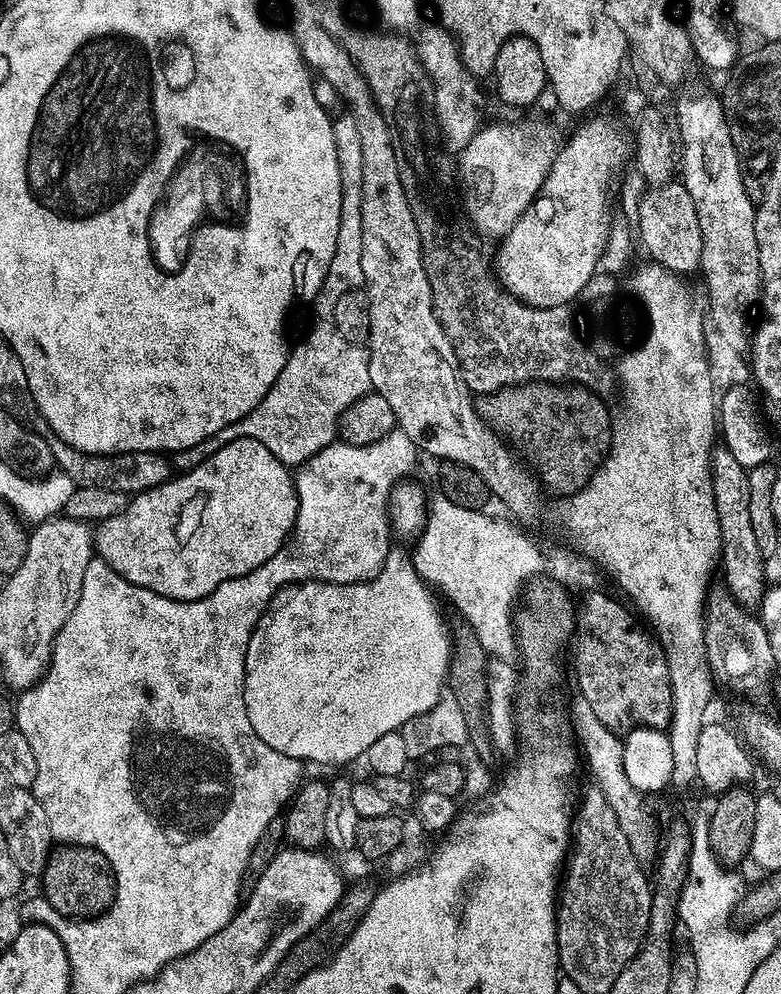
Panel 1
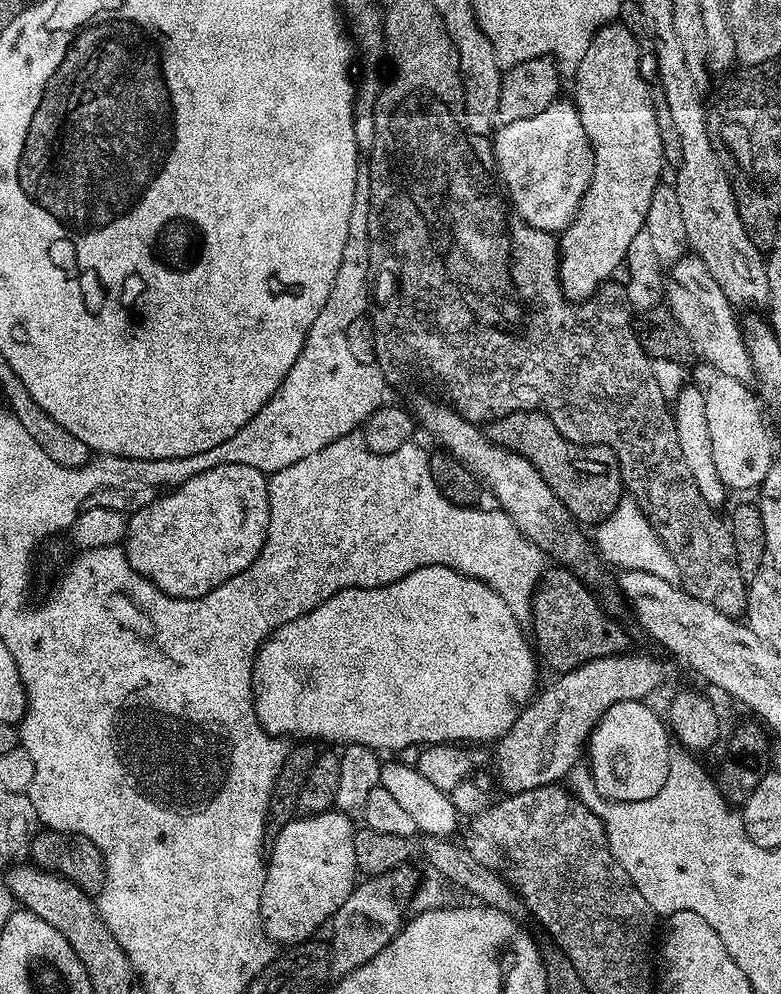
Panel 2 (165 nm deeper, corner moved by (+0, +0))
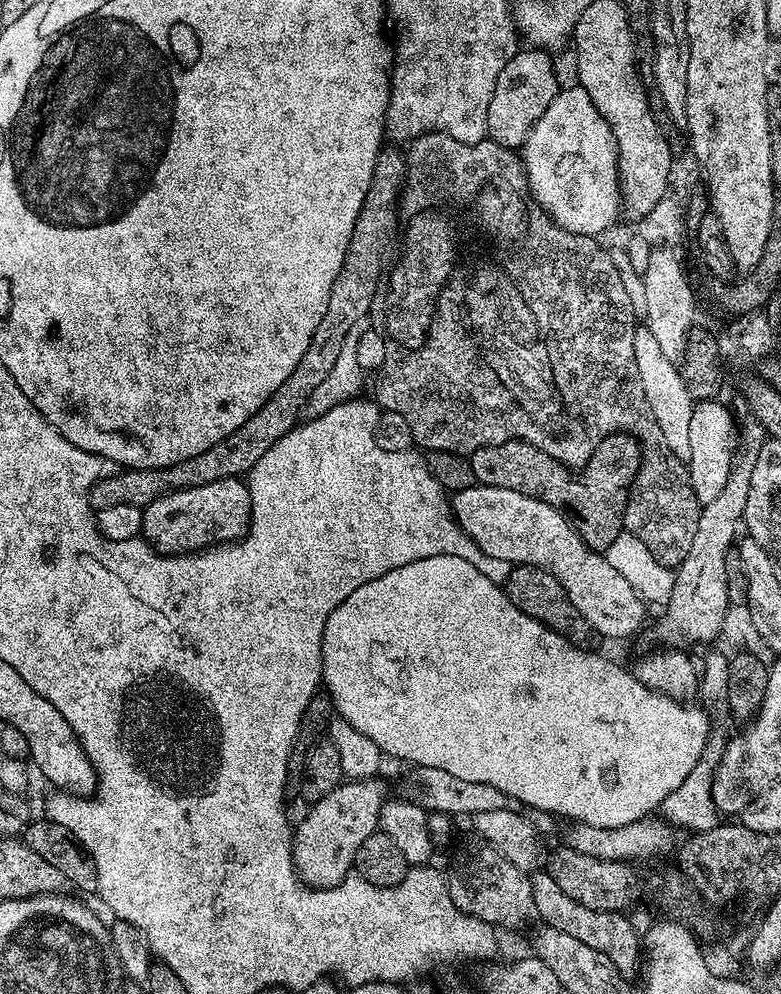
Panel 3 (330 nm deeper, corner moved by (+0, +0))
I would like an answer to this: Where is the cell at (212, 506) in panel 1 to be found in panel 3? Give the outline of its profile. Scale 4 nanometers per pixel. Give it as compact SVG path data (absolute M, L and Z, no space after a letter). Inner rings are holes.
M243 479L219 480L206 486L183 488L144 507L143 539L157 552L178 556L240 539L252 517L250 490Z

